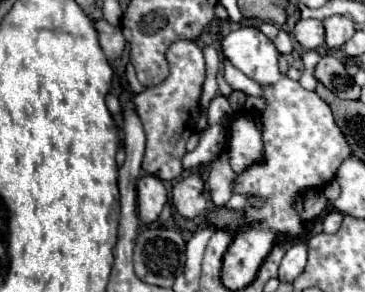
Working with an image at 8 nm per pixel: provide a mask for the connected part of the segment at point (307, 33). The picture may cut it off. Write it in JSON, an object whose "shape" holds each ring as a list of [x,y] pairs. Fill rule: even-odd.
{"shape":[[[319,19],[297,21],[293,35],[301,43],[301,47],[305,47],[305,49],[317,49],[317,47],[325,45],[325,29]]]}

